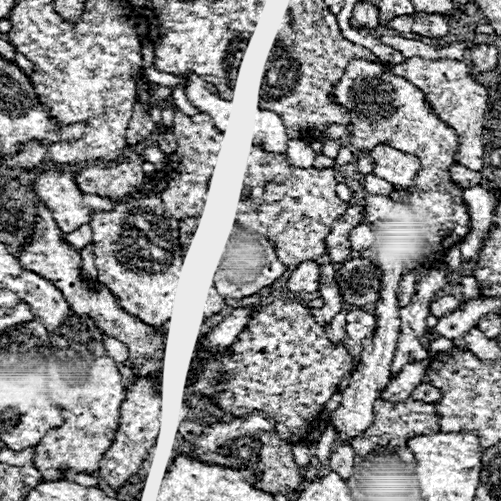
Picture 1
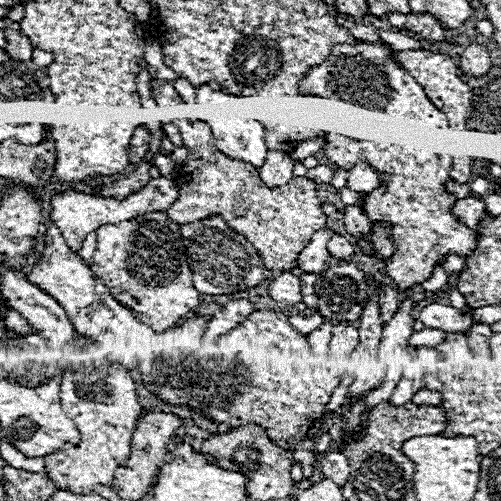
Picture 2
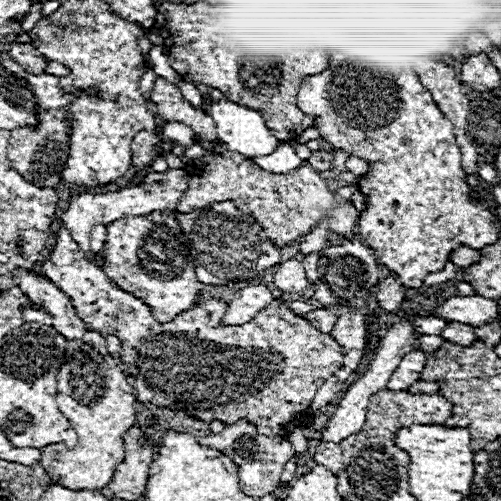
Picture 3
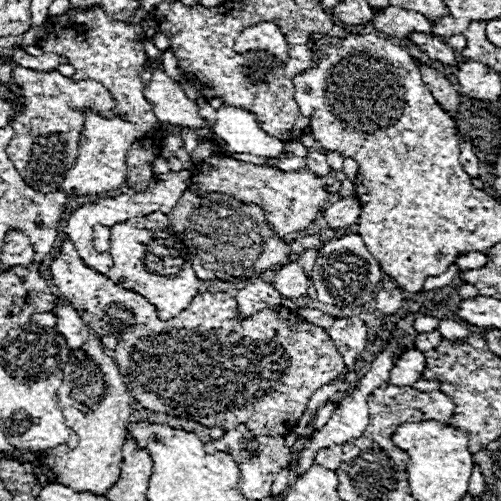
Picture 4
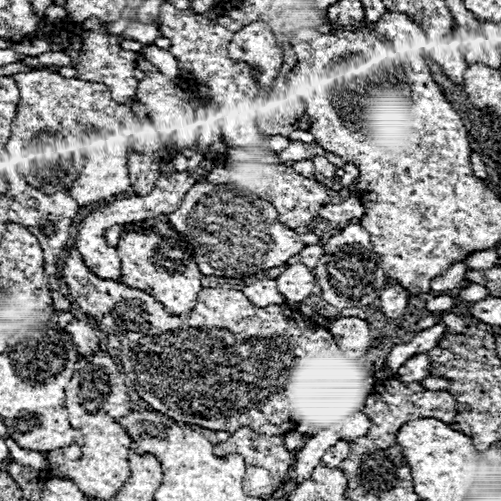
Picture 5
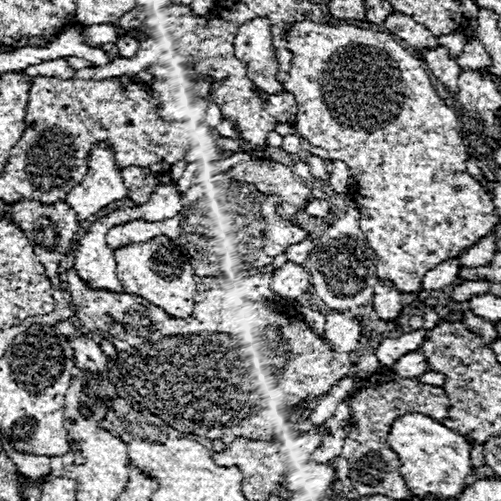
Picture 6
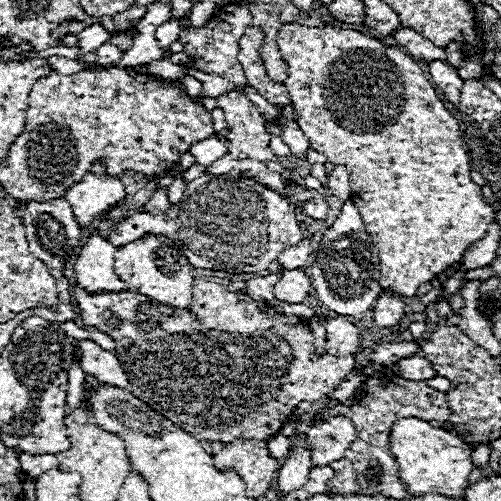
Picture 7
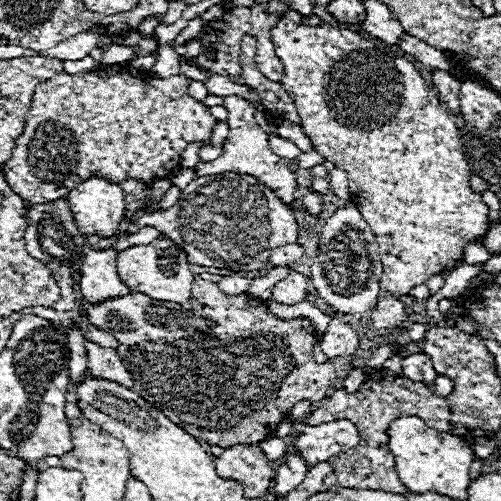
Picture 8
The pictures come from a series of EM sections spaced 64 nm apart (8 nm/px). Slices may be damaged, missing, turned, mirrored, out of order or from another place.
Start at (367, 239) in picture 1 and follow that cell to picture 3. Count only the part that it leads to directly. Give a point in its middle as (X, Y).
(344, 220)

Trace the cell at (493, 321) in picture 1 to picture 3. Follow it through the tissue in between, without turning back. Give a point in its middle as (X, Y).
(490, 333)

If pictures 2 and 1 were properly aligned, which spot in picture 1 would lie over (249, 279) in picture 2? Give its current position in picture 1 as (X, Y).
(268, 273)

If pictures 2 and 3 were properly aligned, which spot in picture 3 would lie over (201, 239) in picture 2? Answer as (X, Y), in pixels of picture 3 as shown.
(207, 232)

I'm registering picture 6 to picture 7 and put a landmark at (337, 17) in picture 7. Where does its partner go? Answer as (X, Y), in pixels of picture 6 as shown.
(335, 13)

